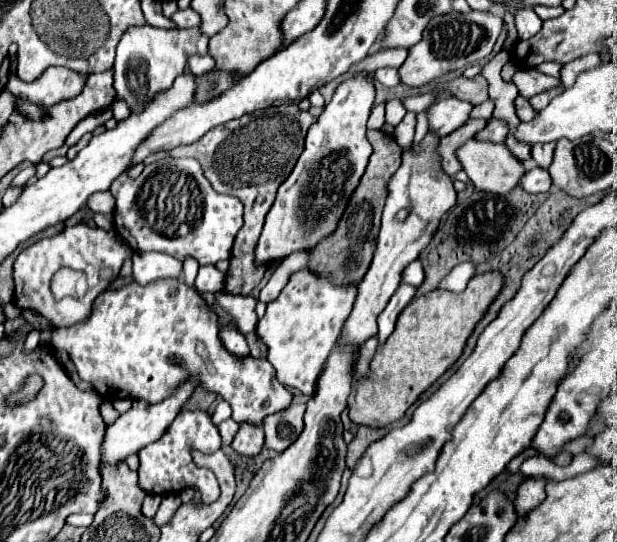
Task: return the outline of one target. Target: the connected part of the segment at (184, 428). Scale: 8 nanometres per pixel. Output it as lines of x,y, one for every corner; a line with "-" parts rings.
181,411
179,419
171,423
171,427
165,431
165,435
143,447
139,451
139,487
149,495
163,495
163,493
179,493
189,487
197,487
201,493
203,503
213,503
219,497
219,483
211,469
197,467
191,459
191,451
197,449
205,455
215,453
221,447
221,437
217,431
217,425
213,425
211,415
207,411

